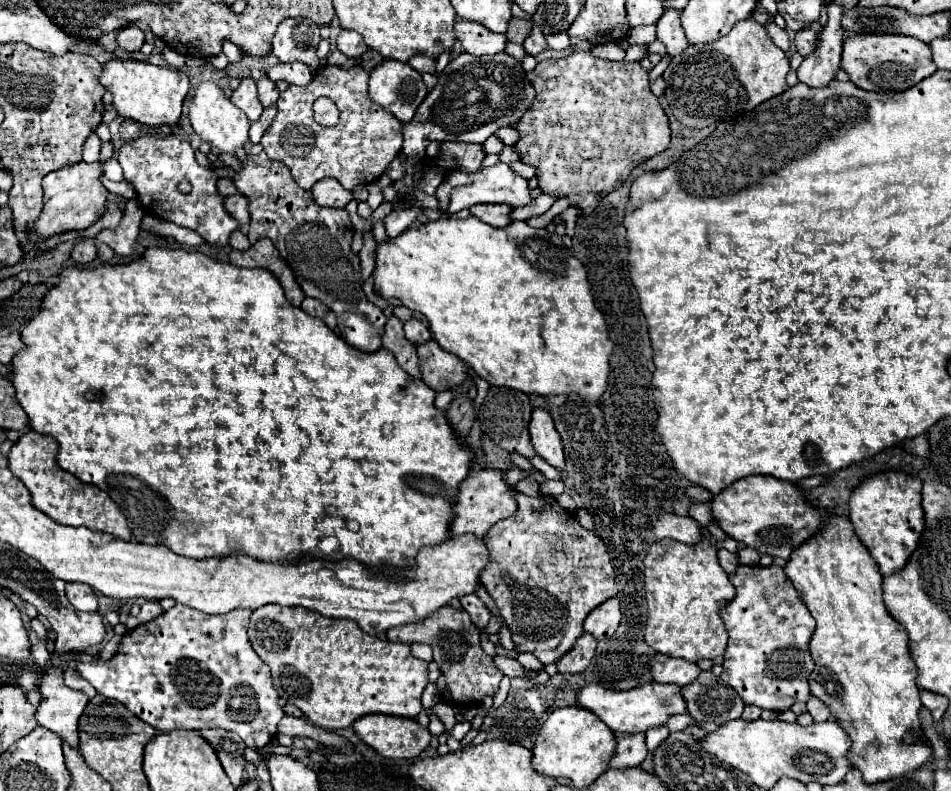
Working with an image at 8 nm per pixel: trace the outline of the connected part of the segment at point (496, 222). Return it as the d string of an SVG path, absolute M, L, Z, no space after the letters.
M483 203L483 205L475 205L469 209L473 217L481 219L483 223L491 225L491 227L507 227L511 223L511 207L507 205L491 205L491 203Z

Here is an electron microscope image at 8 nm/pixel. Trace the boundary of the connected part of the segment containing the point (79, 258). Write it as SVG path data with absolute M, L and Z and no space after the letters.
M81 239L75 243L73 247L73 253L71 253L73 261L77 265L87 265L91 261L97 259L97 247L95 247L95 241L93 239Z

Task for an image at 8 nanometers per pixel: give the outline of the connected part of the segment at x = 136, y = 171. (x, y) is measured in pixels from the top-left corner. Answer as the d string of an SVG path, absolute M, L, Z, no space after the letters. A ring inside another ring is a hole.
M143 133L137 139L121 143L121 147L117 149L117 161L123 167L125 179L133 185L137 201L141 203L145 215L153 215L179 227L193 229L211 245L229 245L229 237L239 229L239 225L223 207L223 195L219 195L217 191L217 173L213 169L201 167L195 161L193 147L185 137L161 137L155 133ZM183 179L193 185L193 191L187 195L177 189L177 183Z

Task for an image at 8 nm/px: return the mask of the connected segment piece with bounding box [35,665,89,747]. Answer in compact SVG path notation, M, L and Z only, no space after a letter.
M55 665L47 667L39 683L41 703L37 707L35 719L39 725L57 733L71 747L79 747L77 721L87 707L87 695L75 689L69 689L63 683L63 671Z

